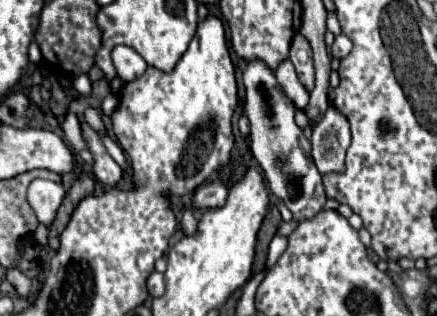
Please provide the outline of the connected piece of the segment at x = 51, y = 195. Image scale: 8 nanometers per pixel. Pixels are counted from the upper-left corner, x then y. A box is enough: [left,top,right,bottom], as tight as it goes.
[28,178,66,226]

